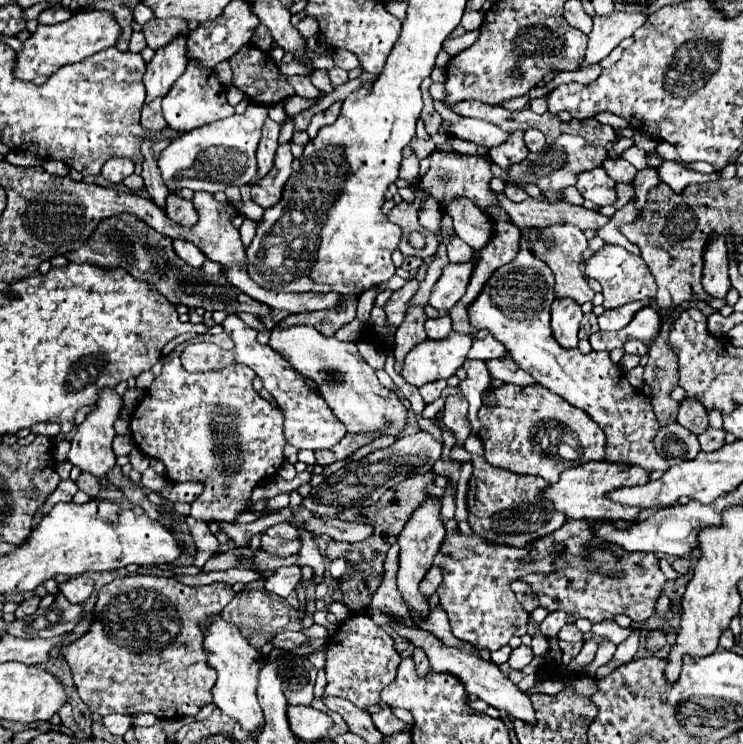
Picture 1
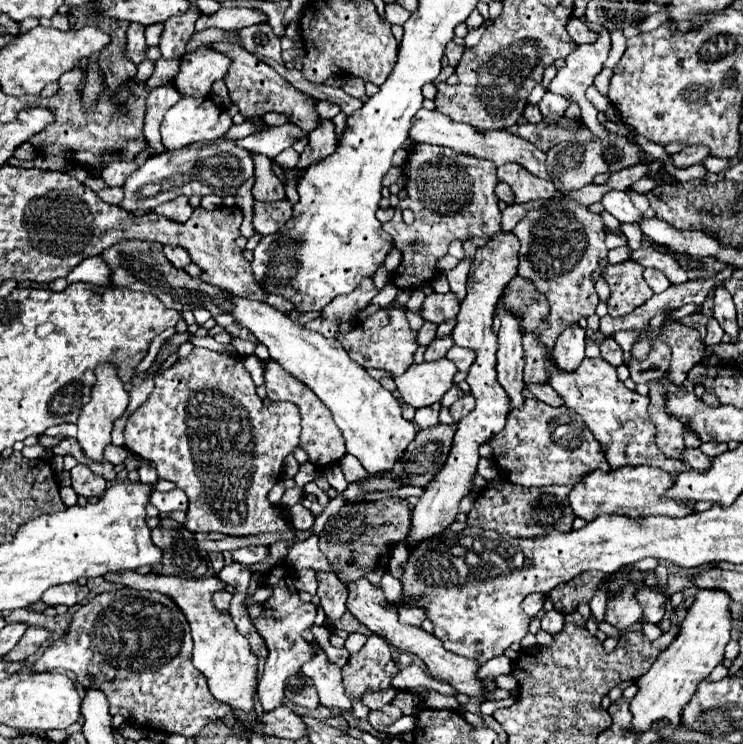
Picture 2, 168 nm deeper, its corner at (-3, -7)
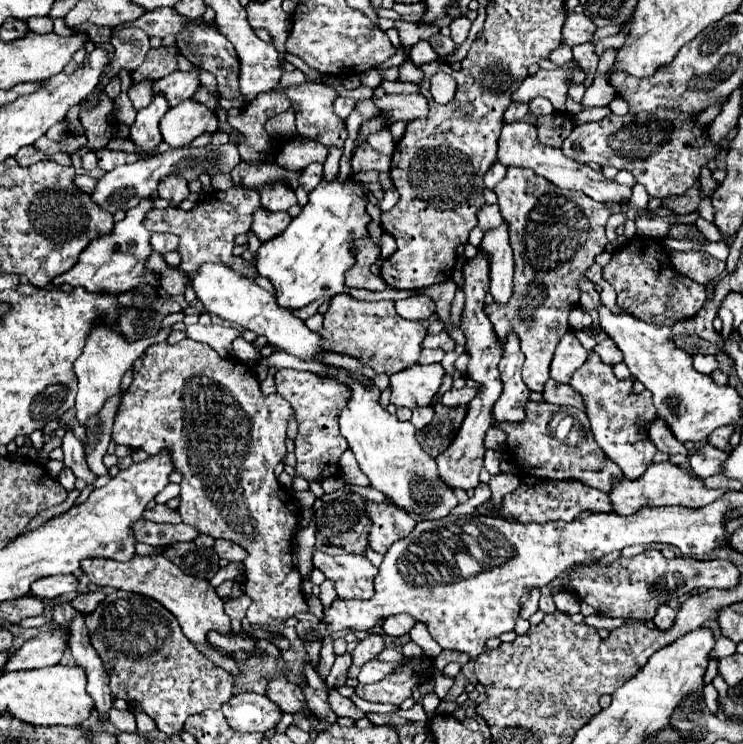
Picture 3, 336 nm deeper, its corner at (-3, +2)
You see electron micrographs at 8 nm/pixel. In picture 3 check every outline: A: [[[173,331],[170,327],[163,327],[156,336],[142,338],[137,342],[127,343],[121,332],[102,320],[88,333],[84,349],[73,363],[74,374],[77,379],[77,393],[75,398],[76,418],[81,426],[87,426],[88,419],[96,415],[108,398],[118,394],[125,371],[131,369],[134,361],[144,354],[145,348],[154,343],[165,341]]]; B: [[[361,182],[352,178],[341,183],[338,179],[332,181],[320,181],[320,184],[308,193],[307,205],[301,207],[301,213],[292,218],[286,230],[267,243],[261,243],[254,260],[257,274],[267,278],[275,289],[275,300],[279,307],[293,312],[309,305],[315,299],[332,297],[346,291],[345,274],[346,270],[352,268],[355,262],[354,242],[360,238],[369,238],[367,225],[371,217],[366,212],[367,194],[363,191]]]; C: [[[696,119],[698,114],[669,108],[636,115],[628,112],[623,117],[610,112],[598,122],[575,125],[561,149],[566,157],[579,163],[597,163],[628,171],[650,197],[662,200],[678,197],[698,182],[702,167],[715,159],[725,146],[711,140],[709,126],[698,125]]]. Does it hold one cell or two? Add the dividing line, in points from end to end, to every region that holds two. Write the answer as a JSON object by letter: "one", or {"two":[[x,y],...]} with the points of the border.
{"A":"one","B":"one","C":"one"}

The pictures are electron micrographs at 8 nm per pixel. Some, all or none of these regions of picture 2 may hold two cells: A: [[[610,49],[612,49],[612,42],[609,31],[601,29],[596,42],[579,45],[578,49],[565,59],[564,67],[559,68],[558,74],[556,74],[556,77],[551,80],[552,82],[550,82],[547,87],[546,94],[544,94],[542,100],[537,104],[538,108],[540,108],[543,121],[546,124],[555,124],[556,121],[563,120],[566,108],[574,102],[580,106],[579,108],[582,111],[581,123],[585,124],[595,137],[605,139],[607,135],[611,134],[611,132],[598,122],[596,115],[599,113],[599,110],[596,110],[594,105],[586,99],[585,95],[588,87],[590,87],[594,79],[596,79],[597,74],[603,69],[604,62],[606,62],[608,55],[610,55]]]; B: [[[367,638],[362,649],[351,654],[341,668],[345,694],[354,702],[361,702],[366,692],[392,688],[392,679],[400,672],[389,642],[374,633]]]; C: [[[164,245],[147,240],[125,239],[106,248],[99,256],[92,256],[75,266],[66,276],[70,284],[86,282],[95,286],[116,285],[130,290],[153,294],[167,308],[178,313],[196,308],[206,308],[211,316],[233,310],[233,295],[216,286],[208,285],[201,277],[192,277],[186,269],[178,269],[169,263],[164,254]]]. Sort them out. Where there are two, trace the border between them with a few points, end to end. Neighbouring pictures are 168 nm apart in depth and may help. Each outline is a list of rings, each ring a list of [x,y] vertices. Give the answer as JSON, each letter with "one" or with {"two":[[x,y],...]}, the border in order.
{"A":{"two":[[547,91],[567,96],[573,101]]},"B":"one","C":{"two":[[99,256],[107,266],[111,284]]}}

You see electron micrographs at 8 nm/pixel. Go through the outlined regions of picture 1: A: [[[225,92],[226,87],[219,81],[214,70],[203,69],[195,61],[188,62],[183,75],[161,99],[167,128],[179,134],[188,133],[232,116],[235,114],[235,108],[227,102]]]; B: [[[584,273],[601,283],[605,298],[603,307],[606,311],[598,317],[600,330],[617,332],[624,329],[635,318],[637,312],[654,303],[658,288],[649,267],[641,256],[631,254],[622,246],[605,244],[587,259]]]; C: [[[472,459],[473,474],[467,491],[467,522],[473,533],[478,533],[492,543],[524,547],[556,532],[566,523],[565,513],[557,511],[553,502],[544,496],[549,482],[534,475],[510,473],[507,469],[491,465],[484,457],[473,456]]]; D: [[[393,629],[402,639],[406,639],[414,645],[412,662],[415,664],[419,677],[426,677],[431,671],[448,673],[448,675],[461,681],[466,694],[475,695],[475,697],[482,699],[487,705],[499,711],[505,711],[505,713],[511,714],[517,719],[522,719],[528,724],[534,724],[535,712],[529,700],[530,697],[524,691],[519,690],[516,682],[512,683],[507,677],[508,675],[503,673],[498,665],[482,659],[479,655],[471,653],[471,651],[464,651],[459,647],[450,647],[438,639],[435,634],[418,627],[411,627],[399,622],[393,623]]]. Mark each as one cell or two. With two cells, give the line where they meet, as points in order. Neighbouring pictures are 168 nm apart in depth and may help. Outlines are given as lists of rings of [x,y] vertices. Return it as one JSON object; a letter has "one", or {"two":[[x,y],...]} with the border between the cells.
{"A":"one","B":{"two":[[653,298],[633,300],[606,310]]},"C":"one","D":{"two":[[415,648],[417,647],[422,650],[431,670]]}}

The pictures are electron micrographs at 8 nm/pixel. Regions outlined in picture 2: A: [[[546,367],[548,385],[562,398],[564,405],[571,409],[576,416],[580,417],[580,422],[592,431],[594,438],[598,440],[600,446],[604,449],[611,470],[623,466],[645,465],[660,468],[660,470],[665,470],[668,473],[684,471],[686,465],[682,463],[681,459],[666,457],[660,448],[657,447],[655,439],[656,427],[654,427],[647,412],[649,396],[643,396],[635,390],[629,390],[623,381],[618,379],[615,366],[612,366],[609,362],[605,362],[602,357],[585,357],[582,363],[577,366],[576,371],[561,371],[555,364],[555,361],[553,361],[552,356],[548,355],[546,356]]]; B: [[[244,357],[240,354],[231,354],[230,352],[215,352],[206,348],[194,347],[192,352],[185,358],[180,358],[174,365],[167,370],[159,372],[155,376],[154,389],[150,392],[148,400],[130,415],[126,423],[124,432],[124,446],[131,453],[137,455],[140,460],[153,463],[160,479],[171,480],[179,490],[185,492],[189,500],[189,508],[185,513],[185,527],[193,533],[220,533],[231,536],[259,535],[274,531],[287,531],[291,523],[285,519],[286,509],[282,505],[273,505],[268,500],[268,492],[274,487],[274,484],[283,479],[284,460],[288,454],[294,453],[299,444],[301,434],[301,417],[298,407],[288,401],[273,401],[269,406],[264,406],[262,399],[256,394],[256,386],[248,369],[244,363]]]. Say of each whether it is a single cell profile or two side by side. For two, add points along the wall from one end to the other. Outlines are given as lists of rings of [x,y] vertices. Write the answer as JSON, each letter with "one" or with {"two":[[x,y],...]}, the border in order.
{"A":"one","B":"one"}

